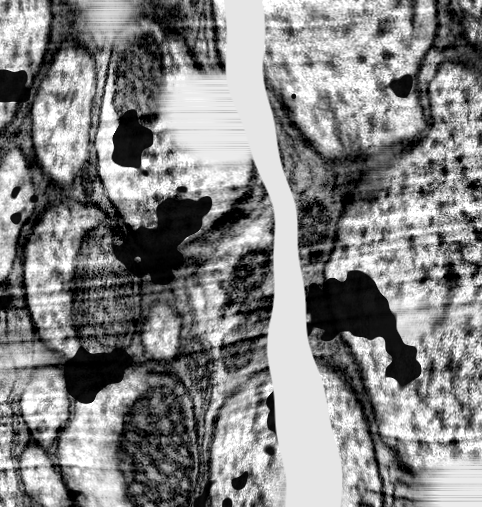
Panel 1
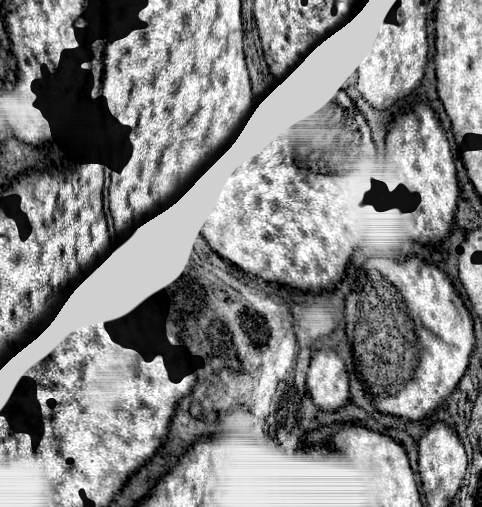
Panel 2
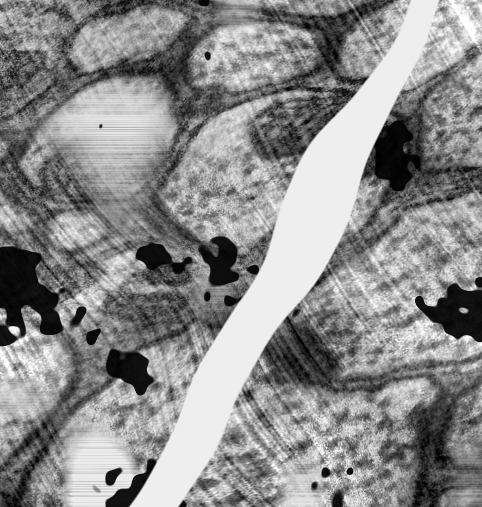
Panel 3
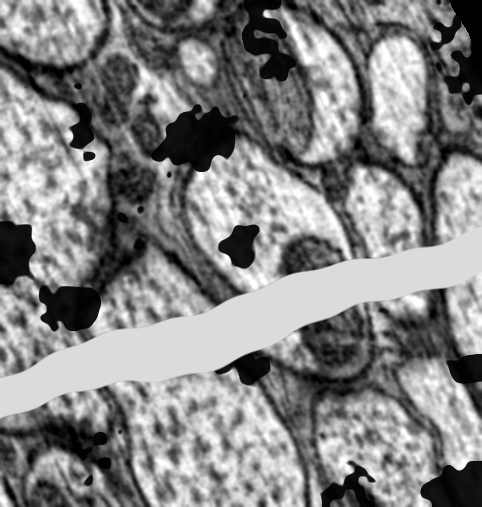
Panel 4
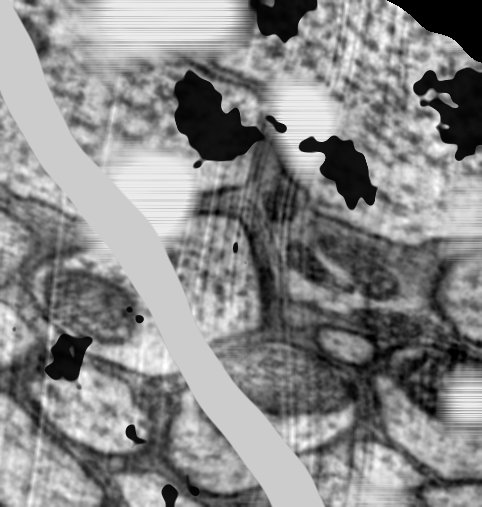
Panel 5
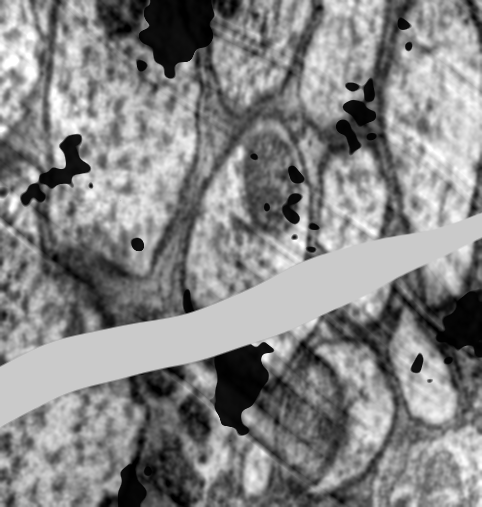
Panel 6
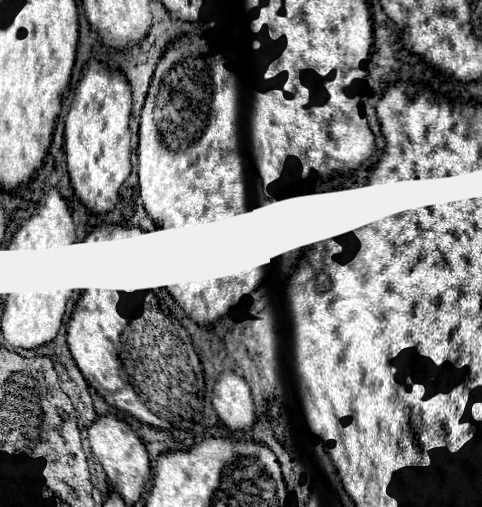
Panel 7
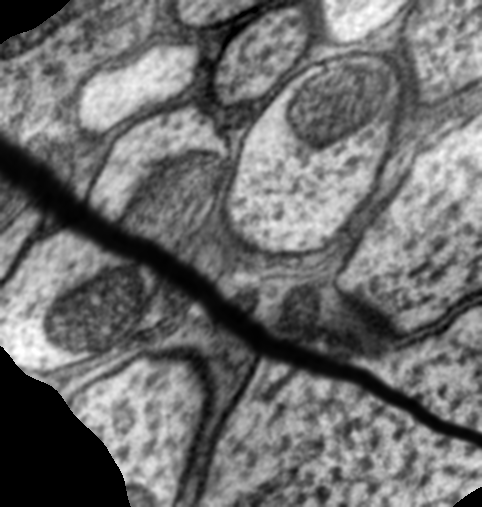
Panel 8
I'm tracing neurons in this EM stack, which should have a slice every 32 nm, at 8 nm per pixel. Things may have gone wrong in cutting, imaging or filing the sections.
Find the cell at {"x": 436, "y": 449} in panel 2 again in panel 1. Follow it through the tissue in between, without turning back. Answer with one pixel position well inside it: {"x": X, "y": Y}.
{"x": 44, "y": 404}

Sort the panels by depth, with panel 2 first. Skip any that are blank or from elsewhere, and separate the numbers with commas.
2, 8, 3, 5, 6, 7, 4, 1

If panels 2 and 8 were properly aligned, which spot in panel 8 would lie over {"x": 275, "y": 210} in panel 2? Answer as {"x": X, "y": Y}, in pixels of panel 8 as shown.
{"x": 288, "y": 191}

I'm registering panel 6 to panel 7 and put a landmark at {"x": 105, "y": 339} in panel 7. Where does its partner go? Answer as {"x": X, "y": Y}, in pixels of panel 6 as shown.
{"x": 357, "y": 401}

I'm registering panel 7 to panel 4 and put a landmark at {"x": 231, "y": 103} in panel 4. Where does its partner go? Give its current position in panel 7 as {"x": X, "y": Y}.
{"x": 206, "y": 352}

